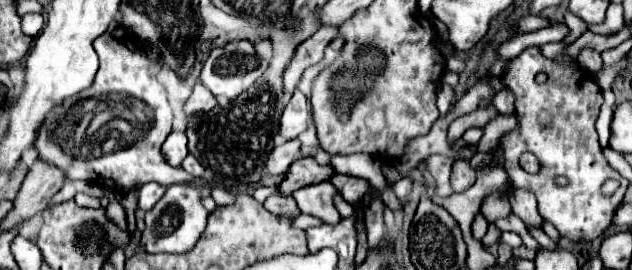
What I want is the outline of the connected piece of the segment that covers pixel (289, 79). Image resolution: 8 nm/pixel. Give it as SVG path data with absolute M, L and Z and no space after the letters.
M320 26L320 30L310 36L308 40L304 40L298 48L296 48L296 54L292 58L292 62L288 64L286 72L284 72L284 88L288 92L294 92L296 90L296 84L302 76L302 72L308 68L308 66L314 66L322 60L322 52L324 48L338 36L338 26Z

